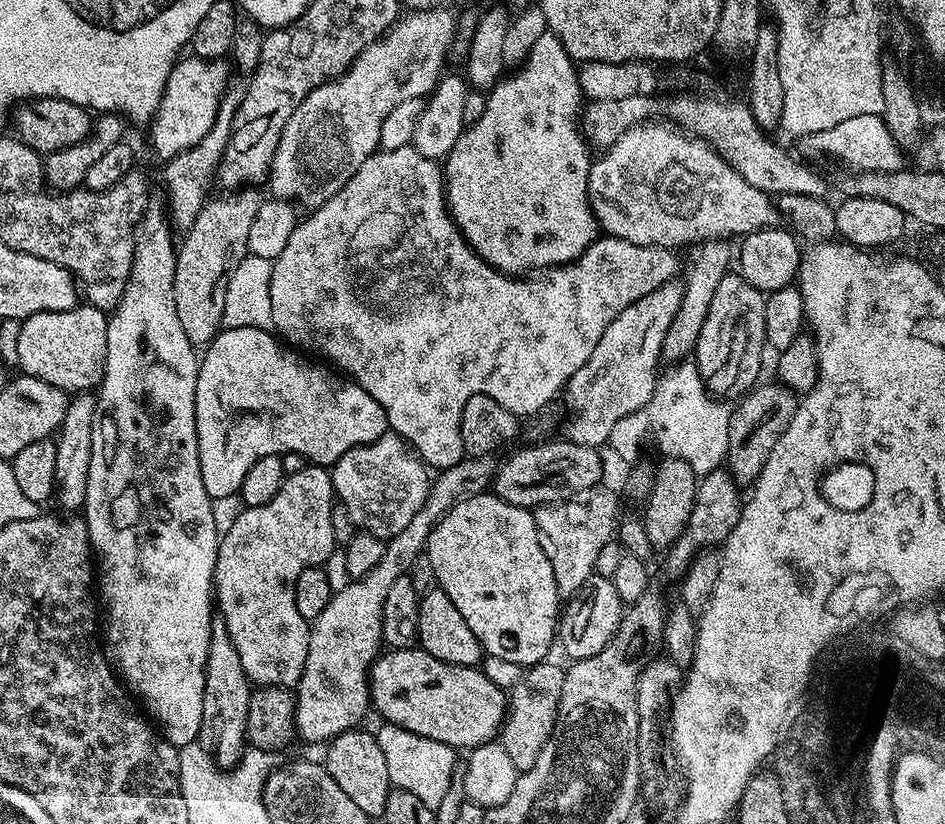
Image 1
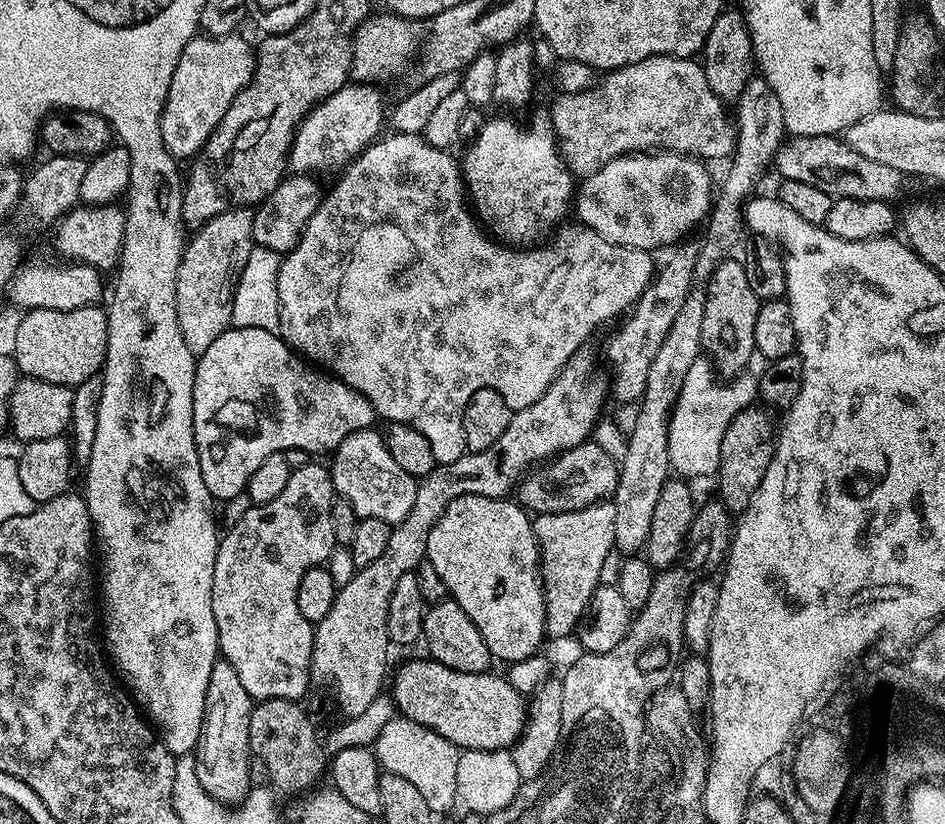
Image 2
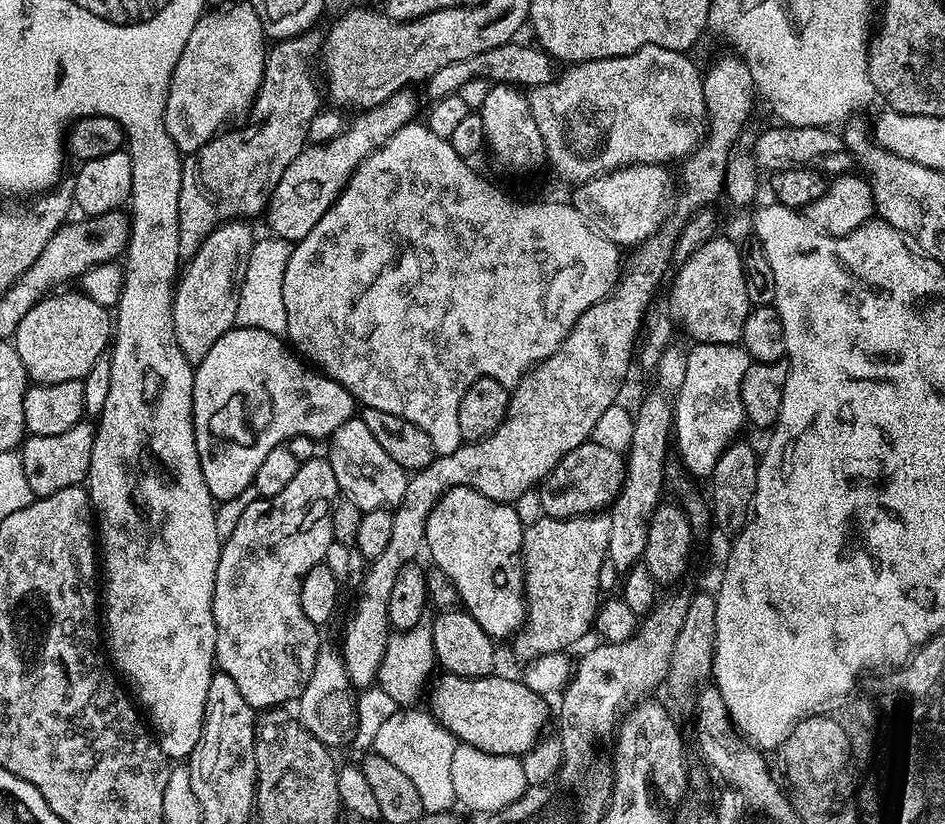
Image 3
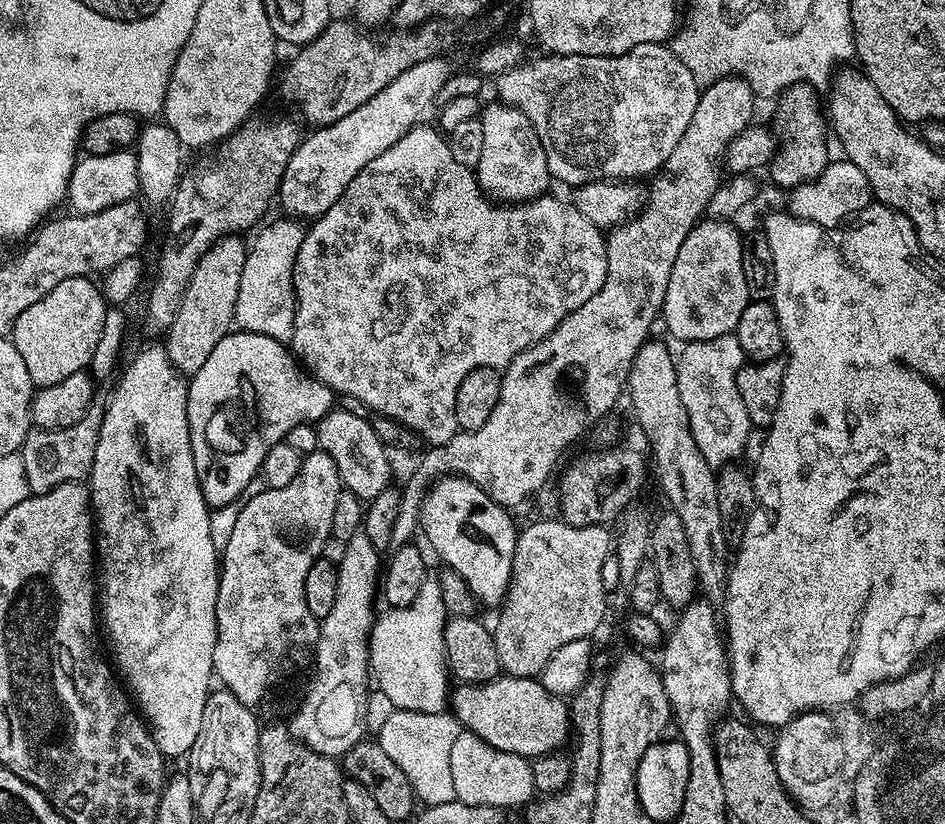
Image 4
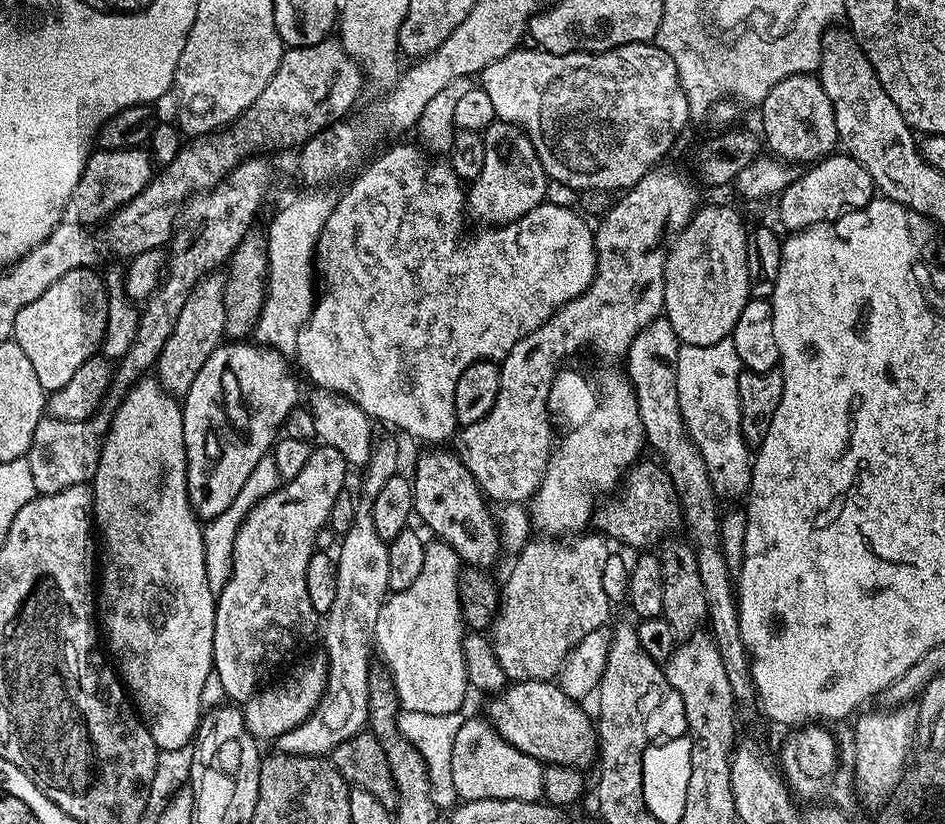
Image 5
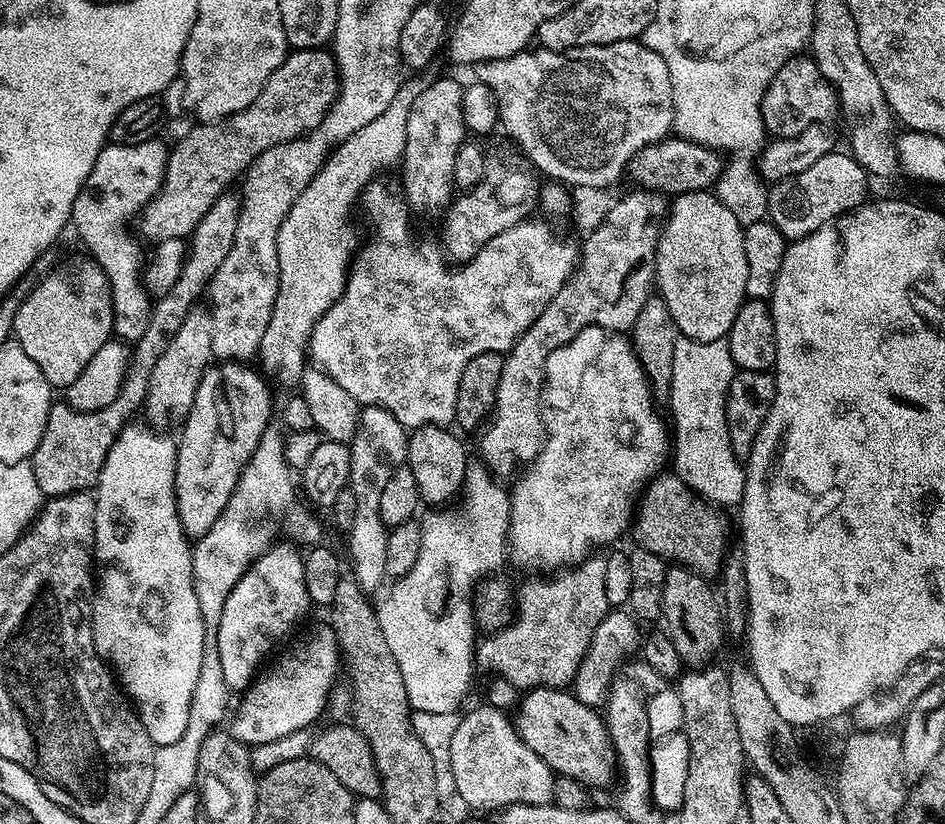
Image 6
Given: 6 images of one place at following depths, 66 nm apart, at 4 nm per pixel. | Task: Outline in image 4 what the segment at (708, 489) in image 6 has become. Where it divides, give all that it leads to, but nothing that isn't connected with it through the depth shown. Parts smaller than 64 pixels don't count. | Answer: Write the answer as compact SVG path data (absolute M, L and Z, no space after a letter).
M736 335L719 336L709 340L693 340L685 343L678 352L676 373L678 374L678 394L682 394L682 406L690 418L690 430L702 458L714 470L739 461L748 435L754 432L750 414L738 394L738 370L746 362L742 346Z

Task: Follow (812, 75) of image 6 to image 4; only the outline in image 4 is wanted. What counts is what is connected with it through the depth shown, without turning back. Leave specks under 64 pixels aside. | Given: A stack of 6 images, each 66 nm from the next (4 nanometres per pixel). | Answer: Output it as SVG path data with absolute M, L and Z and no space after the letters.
M797 82L779 93L776 104L776 128L774 132L780 141L776 155L772 157L766 175L783 190L791 190L800 184L810 182L826 170L830 163L828 144L824 141L826 116L822 111L822 100L819 100L817 89L807 82Z

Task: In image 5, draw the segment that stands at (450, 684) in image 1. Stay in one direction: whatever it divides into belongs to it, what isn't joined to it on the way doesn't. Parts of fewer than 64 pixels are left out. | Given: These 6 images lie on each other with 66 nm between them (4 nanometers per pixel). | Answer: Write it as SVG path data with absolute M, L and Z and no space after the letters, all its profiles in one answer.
M522 680L509 683L503 692L493 695L488 704L486 719L493 724L496 733L510 746L522 750L522 754L530 754L541 764L565 764L571 768L577 767L581 770L587 769L587 764L597 759L598 756L598 737L593 717L588 717L583 712L581 705L572 700L560 689L559 683L552 680Z

